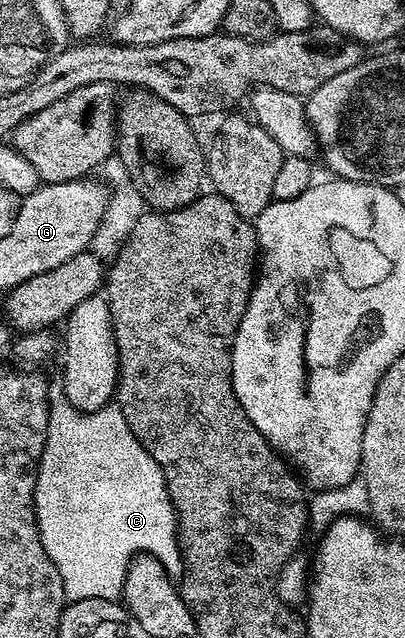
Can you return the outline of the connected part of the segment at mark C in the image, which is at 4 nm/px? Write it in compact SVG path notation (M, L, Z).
M50 384L47 439L37 468L33 506L41 542L51 563L55 563L55 571L59 571L59 579L63 579L63 591L69 601L96 597L117 601L124 594L129 566L138 555L153 557L171 575L182 572L177 516L167 495L163 471L135 439L115 403L94 413L81 413L67 399L64 384Z

